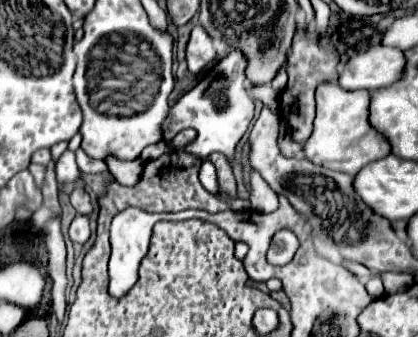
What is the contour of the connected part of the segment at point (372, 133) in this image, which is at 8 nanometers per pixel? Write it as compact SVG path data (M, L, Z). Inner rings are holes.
M321 84L317 88L317 118L311 138L305 142L305 156L329 170L355 176L363 166L381 160L391 152L389 140L369 122L371 92L349 92L337 84Z

